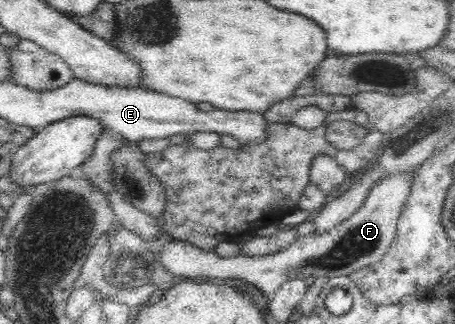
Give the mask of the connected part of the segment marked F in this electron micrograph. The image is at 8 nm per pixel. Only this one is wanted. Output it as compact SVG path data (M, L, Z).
M405 172L401 176L387 176L379 180L379 184L368 191L363 204L347 220L337 223L323 234L311 233L299 237L282 252L258 257L246 254L220 258L213 251L199 249L187 241L171 238L169 244L158 252L157 257L161 261L161 266L175 276L190 280L195 278L216 281L227 278L241 280L249 286L255 286L265 296L265 300L271 300L275 290L285 281L295 279L304 281L309 276L313 278L349 276L351 272L383 259L393 245L397 220L407 202L413 180L412 172Z

